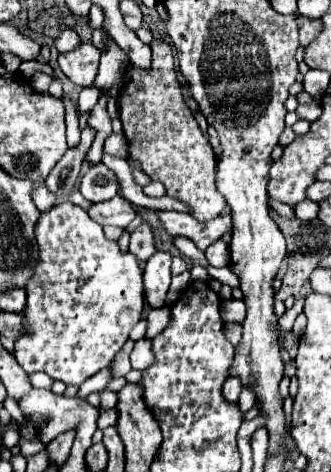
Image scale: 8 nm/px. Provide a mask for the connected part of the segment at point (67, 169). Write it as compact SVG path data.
M86 127L82 131L82 137L80 137L78 145L68 149L66 155L62 157L62 161L50 171L50 177L46 179L46 185L52 193L56 193L56 197L62 199L62 197L70 195L70 191L72 191L76 179L78 179L84 155L92 145L92 139L94 139L94 131L90 127Z

